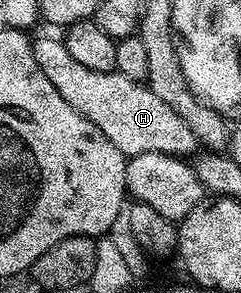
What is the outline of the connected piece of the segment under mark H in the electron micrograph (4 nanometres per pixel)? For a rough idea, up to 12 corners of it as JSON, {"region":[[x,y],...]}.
{"region":[[35,38],[42,75],[125,158],[198,142],[147,84]]}

